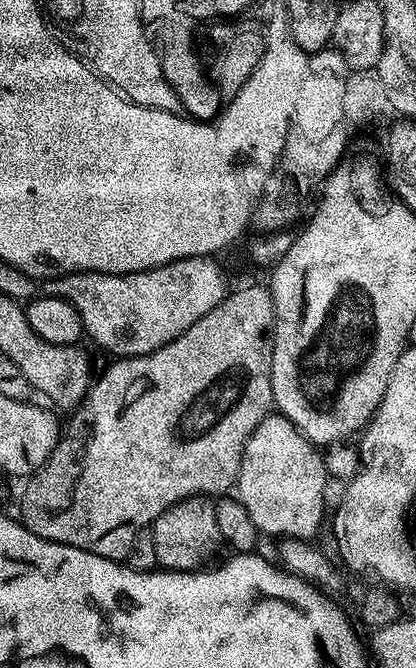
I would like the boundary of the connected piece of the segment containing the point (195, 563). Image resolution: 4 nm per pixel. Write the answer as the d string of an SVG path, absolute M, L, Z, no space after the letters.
M192 496L180 500L174 506L165 510L152 523L152 552L161 569L170 572L194 572L203 569L209 563L208 559L222 546L222 537L215 517L216 505L211 499L202 496Z

